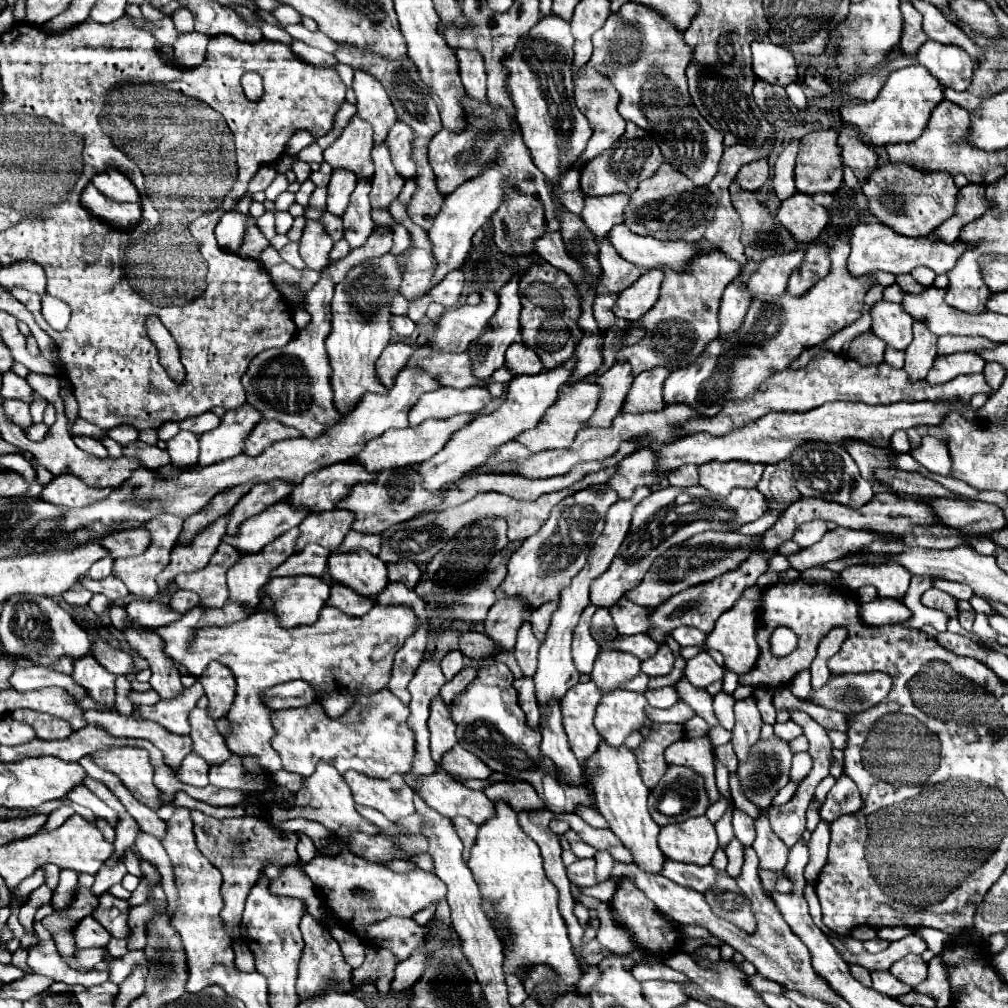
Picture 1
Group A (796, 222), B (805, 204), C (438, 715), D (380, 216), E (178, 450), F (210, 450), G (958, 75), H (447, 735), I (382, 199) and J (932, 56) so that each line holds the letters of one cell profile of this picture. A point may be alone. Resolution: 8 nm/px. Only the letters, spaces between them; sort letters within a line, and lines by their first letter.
A B
C H
D
E
F
G J
I

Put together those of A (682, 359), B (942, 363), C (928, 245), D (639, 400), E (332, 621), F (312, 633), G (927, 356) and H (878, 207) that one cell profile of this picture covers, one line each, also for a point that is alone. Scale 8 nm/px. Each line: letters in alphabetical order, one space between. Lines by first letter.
A
B
C
D
E F
G
H

